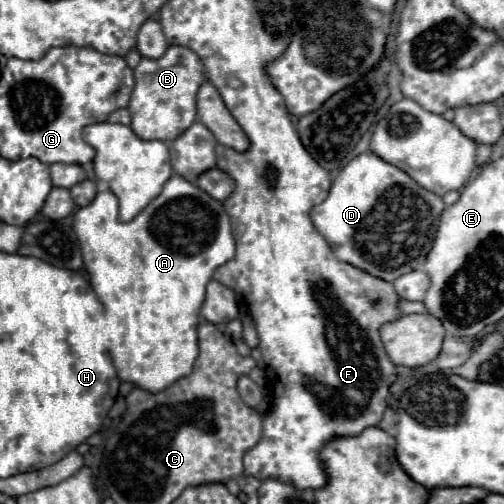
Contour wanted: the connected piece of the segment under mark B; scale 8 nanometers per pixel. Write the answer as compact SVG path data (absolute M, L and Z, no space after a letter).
M172 45L160 59L142 59L134 69L134 91L128 103L132 131L140 139L172 141L196 121L196 93L206 81L198 55L186 47Z

